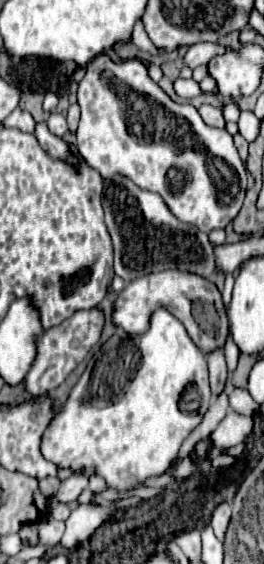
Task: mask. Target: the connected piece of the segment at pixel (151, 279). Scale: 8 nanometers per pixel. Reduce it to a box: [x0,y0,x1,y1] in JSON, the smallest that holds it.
[112,270,228,352]

